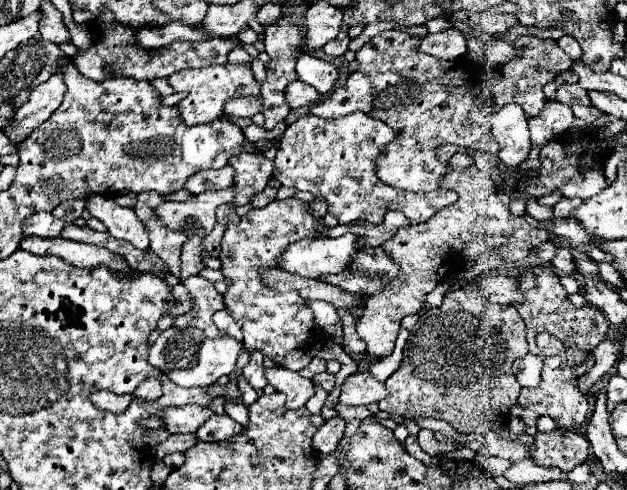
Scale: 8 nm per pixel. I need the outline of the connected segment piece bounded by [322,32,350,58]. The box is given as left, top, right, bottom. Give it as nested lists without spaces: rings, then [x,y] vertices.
[[[340,32],[340,34],[338,34],[332,42],[328,42],[322,50],[324,50],[324,54],[326,54],[326,56],[338,58],[338,56],[342,56],[342,54],[348,50],[348,42],[350,42],[348,34],[346,34],[346,32]]]

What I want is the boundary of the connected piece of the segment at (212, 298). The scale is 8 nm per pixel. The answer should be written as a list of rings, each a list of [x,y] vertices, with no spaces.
[[[194,276],[194,278],[186,278],[184,286],[186,286],[188,296],[192,300],[192,310],[196,312],[194,318],[192,318],[192,322],[190,322],[190,326],[202,328],[202,331],[204,331],[208,338],[222,336],[222,332],[216,326],[212,326],[214,325],[212,316],[218,310],[224,310],[224,300],[216,292],[214,284],[210,280],[202,278],[202,276]]]

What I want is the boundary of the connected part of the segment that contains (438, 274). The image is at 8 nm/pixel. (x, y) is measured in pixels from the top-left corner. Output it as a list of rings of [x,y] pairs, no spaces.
[[[476,166],[462,168],[448,172],[440,186],[447,190],[454,190],[458,194],[458,202],[440,210],[430,222],[416,224],[416,226],[404,226],[396,236],[384,242],[386,254],[398,264],[400,276],[386,284],[382,292],[374,294],[366,302],[364,316],[358,320],[358,334],[368,344],[368,352],[374,356],[390,356],[396,344],[396,336],[400,332],[402,318],[408,314],[414,314],[424,304],[424,296],[436,288],[436,284],[448,280],[452,274],[464,270],[464,246],[476,238],[476,236],[496,236],[502,234],[506,240],[500,248],[492,248],[496,254],[502,256],[504,262],[516,264],[524,260],[532,250],[538,248],[538,244],[546,242],[550,238],[548,230],[532,228],[528,222],[520,216],[514,216],[506,204],[502,204],[496,198],[496,186],[494,182],[482,174]]]

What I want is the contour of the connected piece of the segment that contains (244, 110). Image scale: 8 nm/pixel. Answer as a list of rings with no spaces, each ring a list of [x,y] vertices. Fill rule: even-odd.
[[[244,96],[244,98],[232,98],[228,104],[224,104],[226,116],[246,116],[252,118],[256,112],[260,112],[260,98],[258,96]]]

